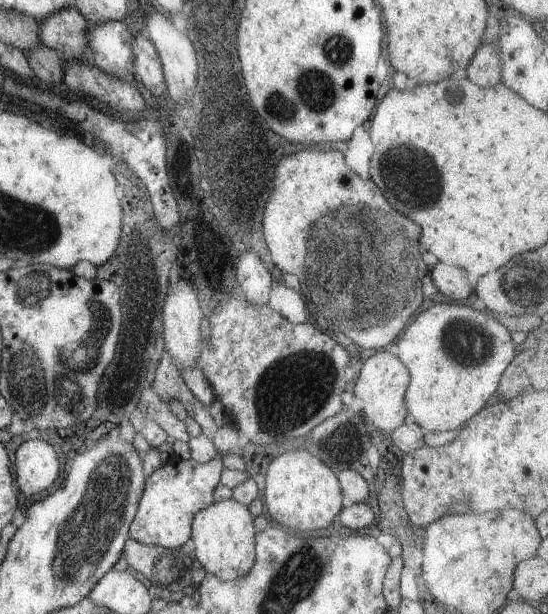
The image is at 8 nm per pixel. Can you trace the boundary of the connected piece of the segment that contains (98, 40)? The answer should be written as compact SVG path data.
M104 21L100 25L90 26L88 29L88 54L90 61L100 71L115 80L124 80L128 74L129 63L134 63L133 36L128 32L126 25L121 21Z

